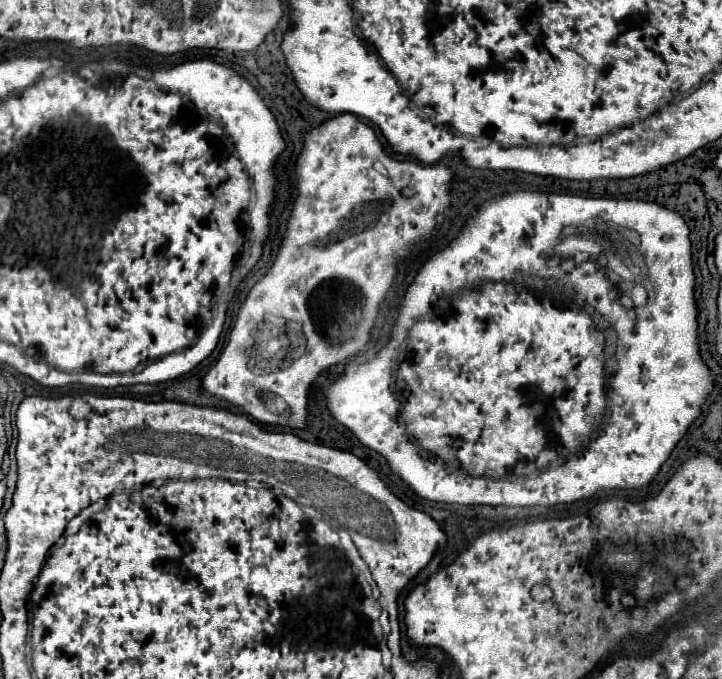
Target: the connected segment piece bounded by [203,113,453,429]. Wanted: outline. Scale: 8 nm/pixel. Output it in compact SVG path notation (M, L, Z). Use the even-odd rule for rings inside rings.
M349 113L339 115L305 135L305 147L297 159L297 175L299 195L293 203L293 211L275 263L247 295L243 307L237 313L229 343L219 361L205 375L203 387L215 397L241 407L243 413L251 415L259 423L303 429L307 417L309 385L321 375L321 371L349 359L365 347L373 325L357 325L357 321L361 319L361 315L365 315L365 309L369 313L375 313L377 317L377 307L385 299L391 281L395 279L397 261L401 257L407 257L413 251L415 243L433 235L435 221L441 213L445 213L445 207L451 201L449 183L453 175L445 165L395 161L383 151L377 135L367 129L367 125L363 125L361 129L361 121L357 125L355 117ZM257 325L301 325L307 337L305 353L299 359L291 361L291 365L283 371L255 375L247 367L247 351L253 347L251 331Z

